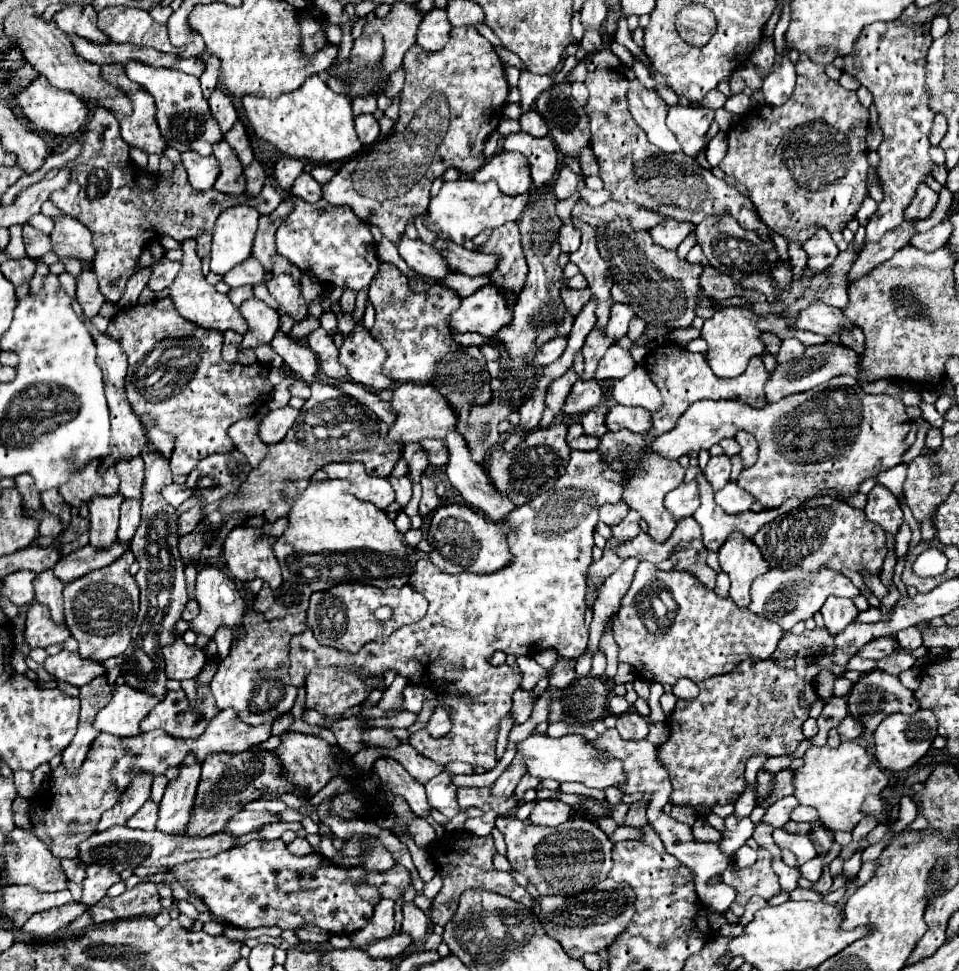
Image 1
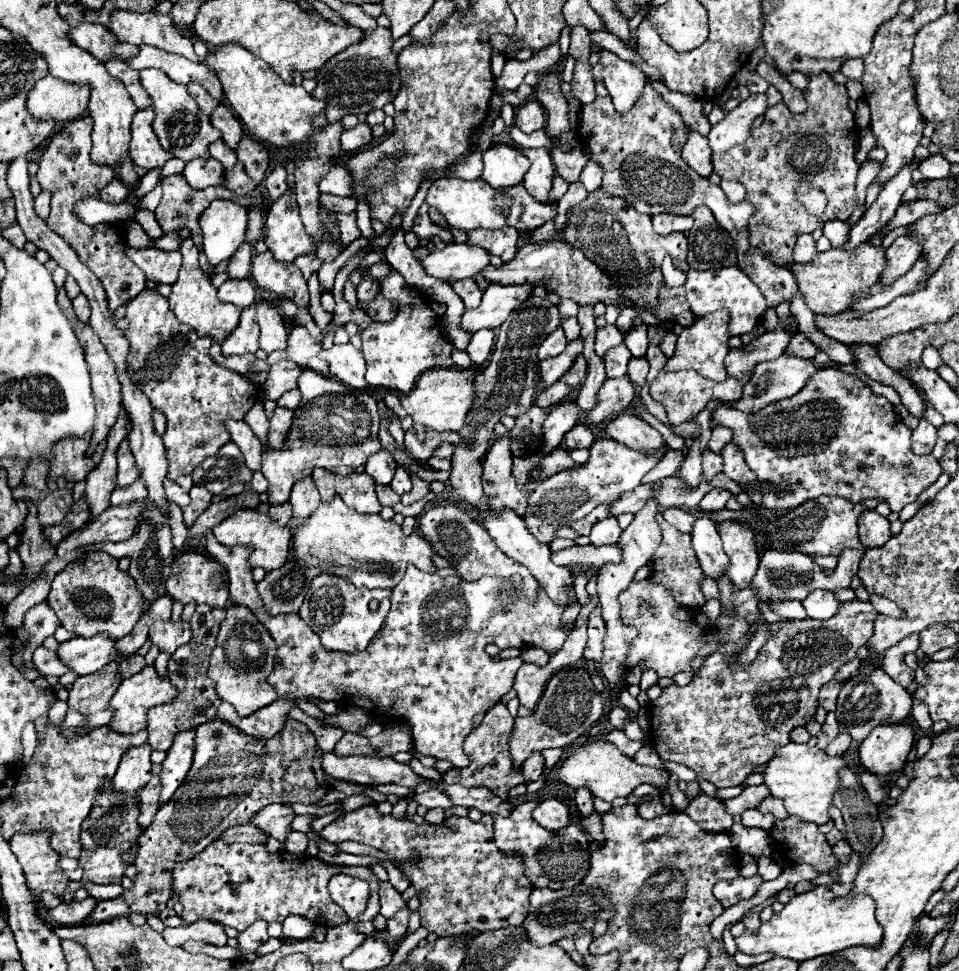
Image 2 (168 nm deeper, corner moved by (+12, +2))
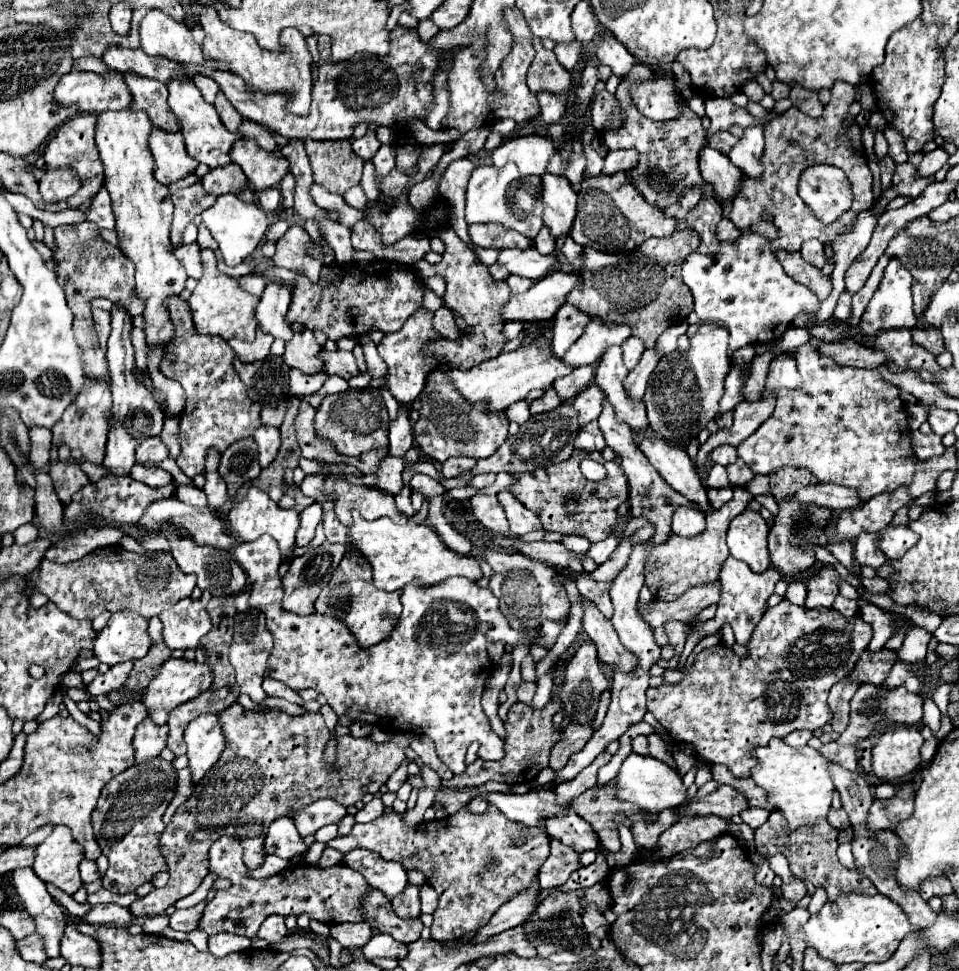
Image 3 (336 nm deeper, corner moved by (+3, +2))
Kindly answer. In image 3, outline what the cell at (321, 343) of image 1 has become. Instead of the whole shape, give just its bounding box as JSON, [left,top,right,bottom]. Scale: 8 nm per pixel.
[283,323,321,373]

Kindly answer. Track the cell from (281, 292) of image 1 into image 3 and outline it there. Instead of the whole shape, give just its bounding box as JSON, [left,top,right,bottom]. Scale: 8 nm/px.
[271,225,321,283]

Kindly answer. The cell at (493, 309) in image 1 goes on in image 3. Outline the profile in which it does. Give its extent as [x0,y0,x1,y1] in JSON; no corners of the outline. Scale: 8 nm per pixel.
[501,271,579,321]

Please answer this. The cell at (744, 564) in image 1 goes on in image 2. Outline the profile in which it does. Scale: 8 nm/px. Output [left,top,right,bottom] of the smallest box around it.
[718,521,760,589]

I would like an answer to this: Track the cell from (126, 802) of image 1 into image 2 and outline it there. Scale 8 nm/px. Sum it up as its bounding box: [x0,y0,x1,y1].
[112,743,152,797]

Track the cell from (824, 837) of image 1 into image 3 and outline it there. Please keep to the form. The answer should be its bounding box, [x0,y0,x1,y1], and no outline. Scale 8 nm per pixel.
[755,811,877,901]

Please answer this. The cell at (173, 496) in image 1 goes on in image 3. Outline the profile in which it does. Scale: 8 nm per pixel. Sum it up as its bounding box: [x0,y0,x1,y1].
[177,485,207,507]

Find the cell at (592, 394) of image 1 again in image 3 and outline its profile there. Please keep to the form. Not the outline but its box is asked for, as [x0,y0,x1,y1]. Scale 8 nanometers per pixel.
[531,389,561,415]

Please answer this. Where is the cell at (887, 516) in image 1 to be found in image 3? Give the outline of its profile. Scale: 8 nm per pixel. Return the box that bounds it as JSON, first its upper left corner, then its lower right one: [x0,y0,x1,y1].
[877,525,917,559]

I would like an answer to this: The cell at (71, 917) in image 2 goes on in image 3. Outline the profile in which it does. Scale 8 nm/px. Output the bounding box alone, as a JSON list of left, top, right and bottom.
[81,903,133,927]

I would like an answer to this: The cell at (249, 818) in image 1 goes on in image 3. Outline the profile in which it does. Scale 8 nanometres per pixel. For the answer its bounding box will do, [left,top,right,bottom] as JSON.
[291,799,347,837]

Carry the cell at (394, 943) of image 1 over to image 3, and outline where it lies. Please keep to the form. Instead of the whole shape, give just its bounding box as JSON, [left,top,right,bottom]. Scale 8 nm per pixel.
[391,885,421,919]

